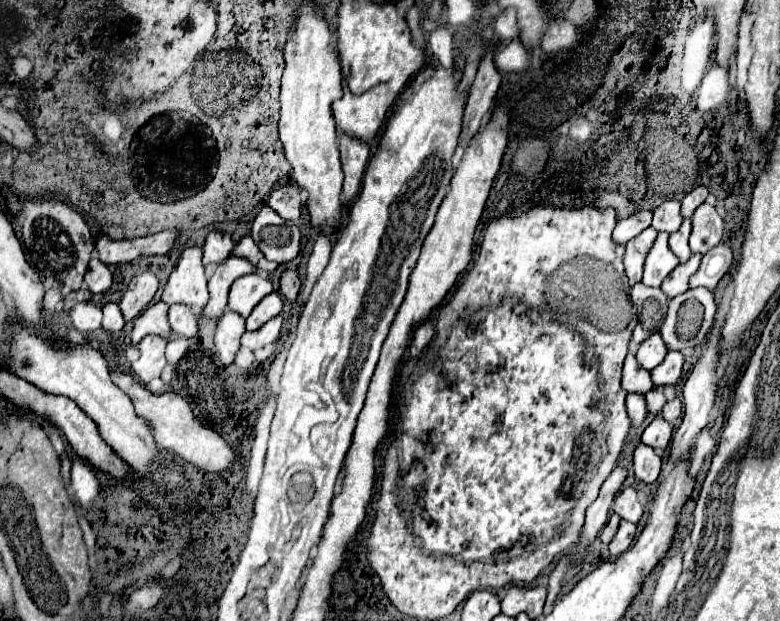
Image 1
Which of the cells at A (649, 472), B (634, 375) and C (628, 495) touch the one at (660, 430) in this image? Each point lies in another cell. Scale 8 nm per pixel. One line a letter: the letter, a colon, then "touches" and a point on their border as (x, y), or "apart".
A: touches (651, 446)
B: apart
C: apart

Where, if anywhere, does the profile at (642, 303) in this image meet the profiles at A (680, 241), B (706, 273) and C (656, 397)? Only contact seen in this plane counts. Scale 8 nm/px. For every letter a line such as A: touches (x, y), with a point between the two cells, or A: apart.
A: apart
B: apart
C: apart

